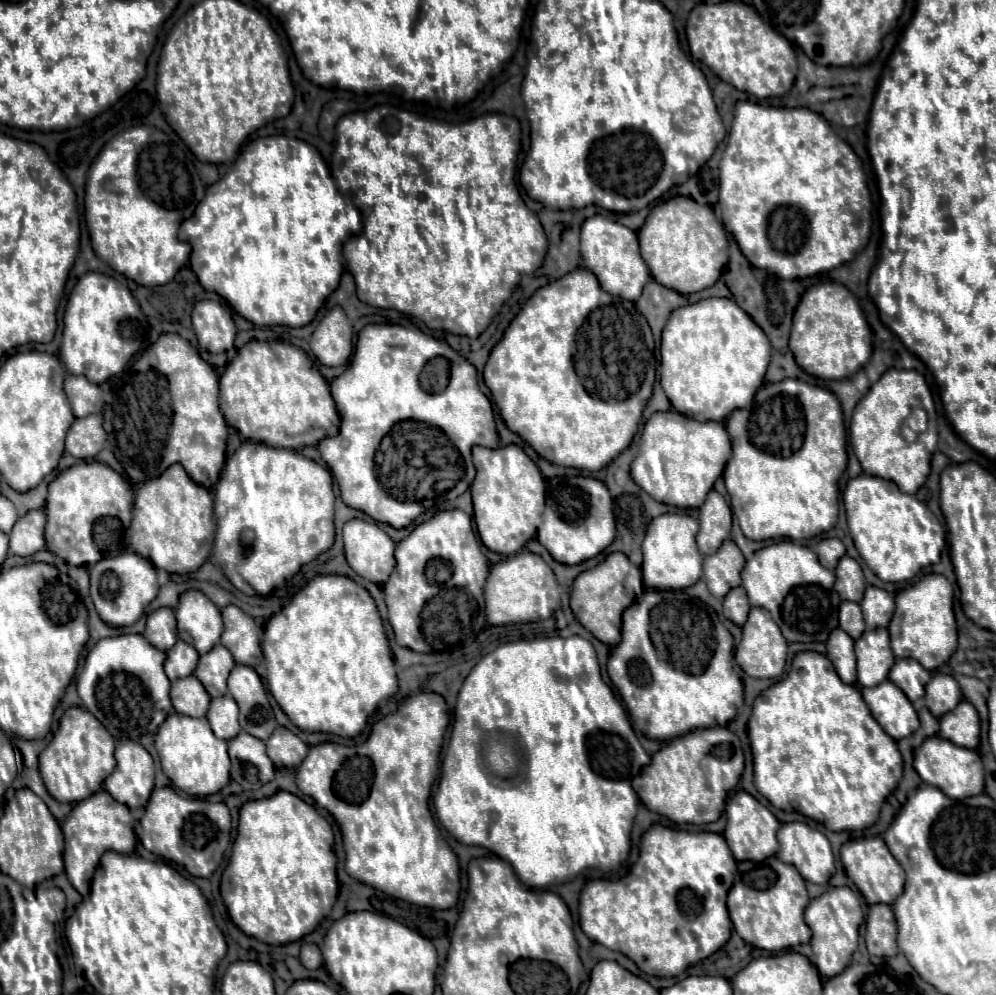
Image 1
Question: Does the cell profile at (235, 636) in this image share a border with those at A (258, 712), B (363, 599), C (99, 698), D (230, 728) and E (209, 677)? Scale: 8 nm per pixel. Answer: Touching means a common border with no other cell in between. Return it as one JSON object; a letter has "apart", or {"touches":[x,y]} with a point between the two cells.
{"A":{"touches":[247,665]},"B":{"touches":[261,648]},"C":"apart","D":"apart","E":{"touches":[229,651]}}

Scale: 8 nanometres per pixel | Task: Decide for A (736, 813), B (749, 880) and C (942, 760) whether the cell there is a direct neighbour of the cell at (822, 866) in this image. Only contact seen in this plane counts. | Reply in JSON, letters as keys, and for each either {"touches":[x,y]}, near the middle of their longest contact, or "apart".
{"A":{"touches":[777,839]},"B":{"touches":[792,865]},"C":"apart"}

